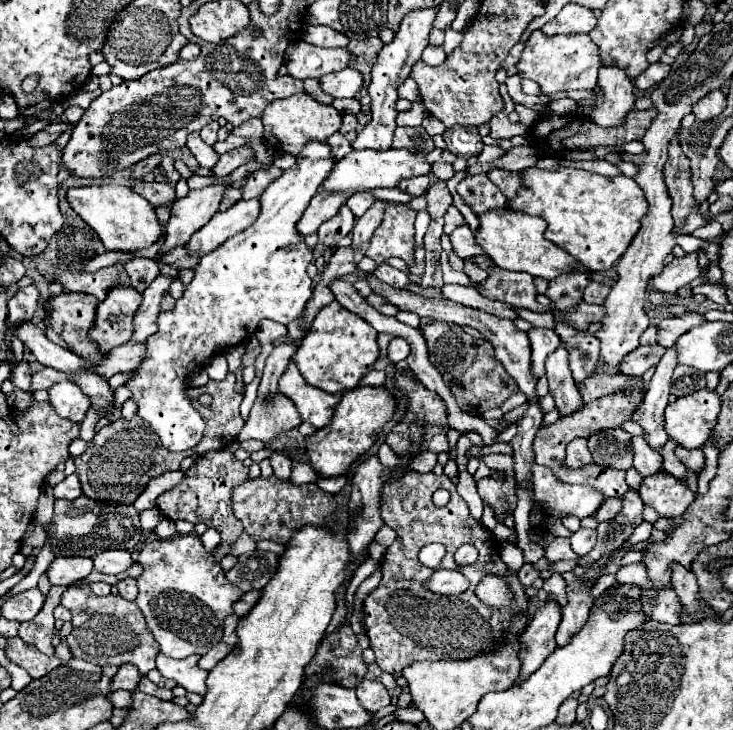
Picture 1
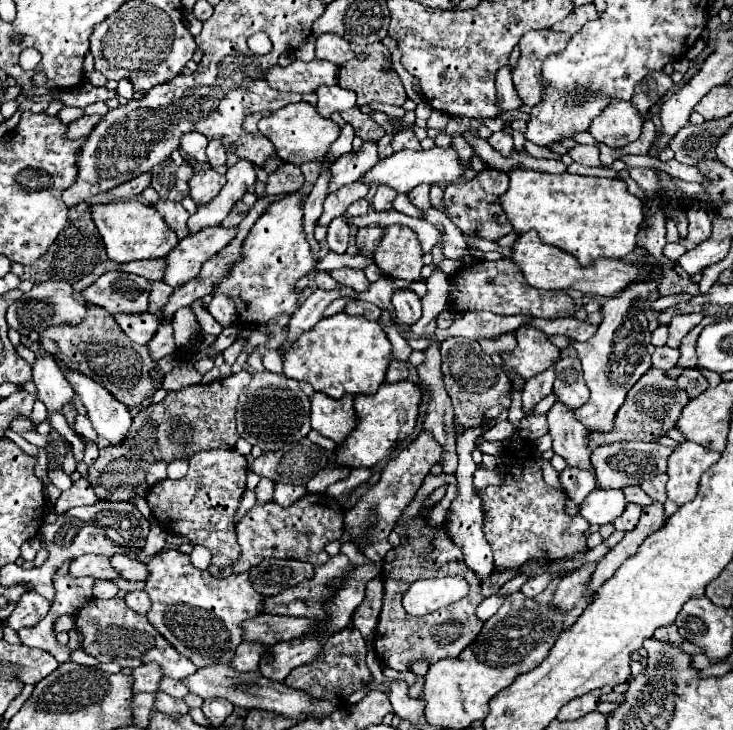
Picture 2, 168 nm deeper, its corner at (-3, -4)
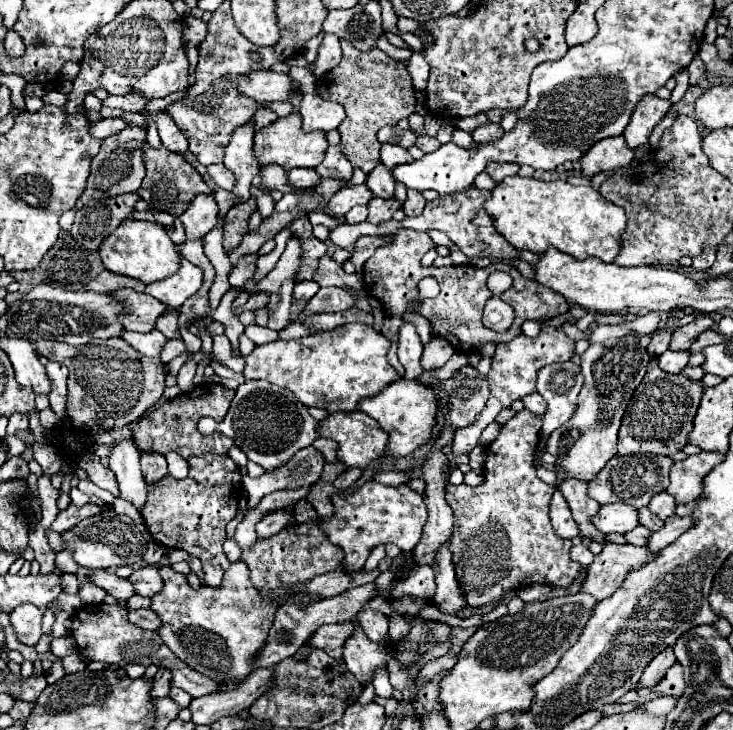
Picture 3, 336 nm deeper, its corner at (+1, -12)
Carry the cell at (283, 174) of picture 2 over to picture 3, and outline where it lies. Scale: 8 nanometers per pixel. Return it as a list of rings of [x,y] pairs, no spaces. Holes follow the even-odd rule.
[[[294,168],[288,172],[288,180],[292,186],[296,188],[312,188],[316,184],[320,184],[320,176],[316,174],[316,170],[312,168]]]

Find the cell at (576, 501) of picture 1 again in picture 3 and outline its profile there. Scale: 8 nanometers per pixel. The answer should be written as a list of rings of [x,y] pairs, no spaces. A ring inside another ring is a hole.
[[[606,504],[592,522],[600,532],[606,534],[626,534],[634,526],[640,526],[638,510],[628,504]]]

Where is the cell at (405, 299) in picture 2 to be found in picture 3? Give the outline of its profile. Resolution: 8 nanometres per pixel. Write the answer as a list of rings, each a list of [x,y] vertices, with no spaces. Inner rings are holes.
[[[404,324],[400,330],[400,340],[398,340],[398,360],[404,366],[404,378],[406,380],[416,380],[422,376],[424,368],[420,366],[420,356],[422,356],[422,342],[420,336],[416,334],[412,324]]]

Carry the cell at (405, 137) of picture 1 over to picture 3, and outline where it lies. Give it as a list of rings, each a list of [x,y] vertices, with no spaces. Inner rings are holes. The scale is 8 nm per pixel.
[[[382,144],[382,152],[380,152],[380,162],[386,168],[396,168],[398,164],[410,164],[414,158],[410,156],[410,152],[402,146],[394,146],[394,144]]]

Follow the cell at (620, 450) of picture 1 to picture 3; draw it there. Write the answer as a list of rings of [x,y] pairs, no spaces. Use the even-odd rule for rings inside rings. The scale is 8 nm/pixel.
[[[630,454],[630,456],[614,456],[602,472],[588,484],[588,496],[600,504],[630,504],[634,508],[644,508],[658,492],[664,492],[670,484],[670,466],[674,464],[668,456],[656,454]]]

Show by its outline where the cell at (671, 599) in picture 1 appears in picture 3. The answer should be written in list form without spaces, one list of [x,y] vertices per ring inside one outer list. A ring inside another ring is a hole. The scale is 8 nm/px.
[[[666,648],[664,652],[660,652],[642,672],[640,682],[634,686],[634,690],[638,688],[654,688],[666,674],[666,670],[676,662],[676,656],[672,652],[672,648]]]

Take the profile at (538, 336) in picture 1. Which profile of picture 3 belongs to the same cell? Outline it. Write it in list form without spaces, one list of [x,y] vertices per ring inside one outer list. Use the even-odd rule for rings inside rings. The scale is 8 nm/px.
[[[534,392],[534,394],[530,394],[530,396],[524,396],[522,402],[524,402],[524,406],[526,406],[530,412],[534,412],[534,414],[538,414],[538,416],[542,416],[542,414],[546,412],[546,402],[542,400],[542,396],[540,396],[538,392]]]

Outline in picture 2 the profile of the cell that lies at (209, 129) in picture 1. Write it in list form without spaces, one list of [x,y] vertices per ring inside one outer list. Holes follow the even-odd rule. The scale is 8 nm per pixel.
[[[210,140],[208,148],[206,148],[206,156],[208,156],[210,166],[226,164],[226,150],[224,150],[224,146],[220,144],[220,140]]]

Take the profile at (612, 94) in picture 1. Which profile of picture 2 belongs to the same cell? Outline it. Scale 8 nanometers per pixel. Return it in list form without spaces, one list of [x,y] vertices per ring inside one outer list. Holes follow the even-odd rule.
[[[614,100],[600,116],[590,124],[590,134],[596,142],[604,142],[610,148],[622,148],[640,136],[644,116],[634,110],[632,102]]]

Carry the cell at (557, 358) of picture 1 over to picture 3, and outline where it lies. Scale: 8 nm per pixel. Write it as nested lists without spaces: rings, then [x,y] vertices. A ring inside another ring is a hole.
[[[570,478],[570,480],[562,482],[560,492],[564,494],[564,498],[566,498],[566,502],[568,502],[568,506],[574,514],[574,520],[580,528],[578,536],[580,538],[590,538],[592,542],[598,542],[598,544],[606,544],[606,536],[602,532],[598,532],[592,524],[592,516],[598,514],[598,508],[602,508],[602,506],[596,500],[588,498],[586,488],[588,488],[588,484]]]

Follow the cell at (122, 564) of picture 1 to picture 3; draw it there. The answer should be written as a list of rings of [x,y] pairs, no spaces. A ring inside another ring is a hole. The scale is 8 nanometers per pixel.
[[[144,566],[144,568],[134,570],[130,576],[130,582],[134,584],[136,594],[148,596],[148,598],[152,598],[154,594],[162,590],[162,578],[156,566]]]

